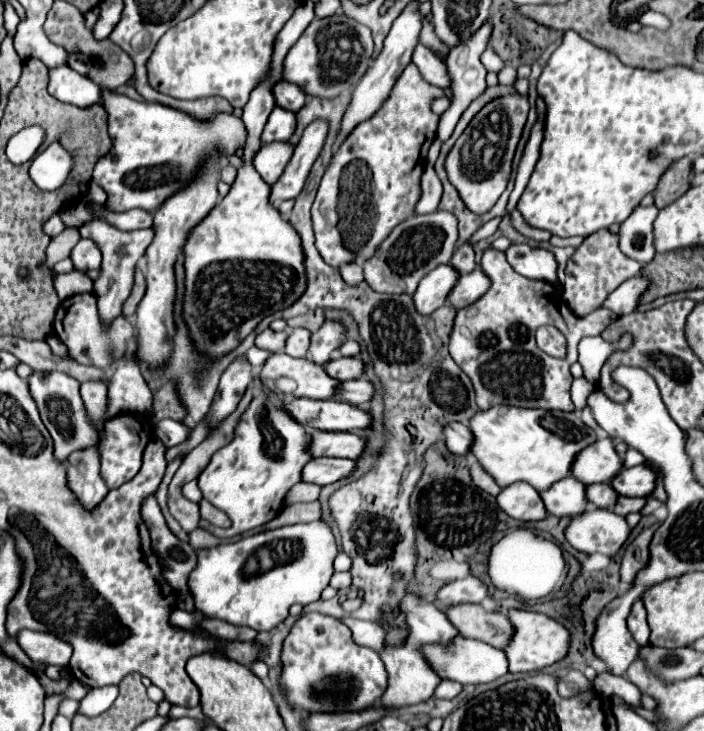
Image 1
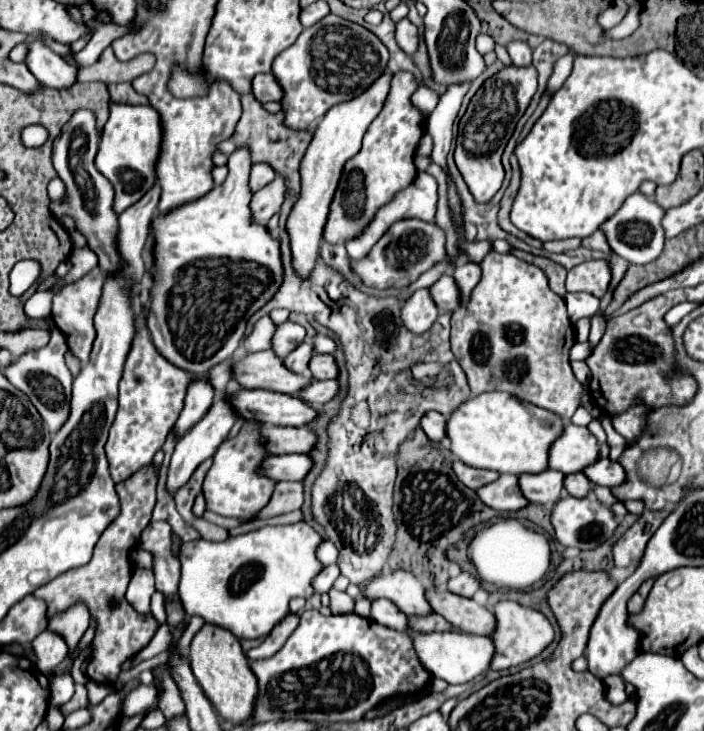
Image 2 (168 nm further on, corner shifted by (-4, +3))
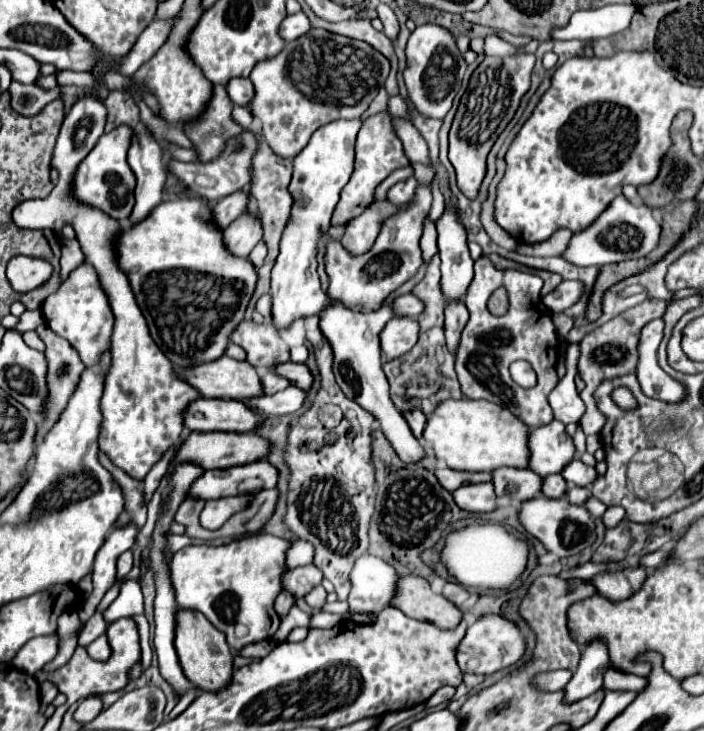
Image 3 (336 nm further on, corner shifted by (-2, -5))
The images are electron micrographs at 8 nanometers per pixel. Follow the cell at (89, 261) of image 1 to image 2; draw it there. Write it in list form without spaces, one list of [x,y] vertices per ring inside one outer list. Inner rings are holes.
[[[82,247],[82,249],[74,249],[68,257],[68,261],[72,263],[70,271],[62,277],[62,283],[74,283],[78,281],[82,275],[86,275],[90,269],[98,267],[98,257],[88,249],[88,247]]]

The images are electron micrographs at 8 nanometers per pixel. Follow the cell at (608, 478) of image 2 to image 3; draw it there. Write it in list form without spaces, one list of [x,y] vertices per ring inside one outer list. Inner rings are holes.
[[[574,459],[570,465],[566,465],[566,469],[562,471],[562,477],[570,483],[570,485],[578,485],[578,487],[588,487],[598,479],[598,471],[594,467],[584,465],[580,459]]]

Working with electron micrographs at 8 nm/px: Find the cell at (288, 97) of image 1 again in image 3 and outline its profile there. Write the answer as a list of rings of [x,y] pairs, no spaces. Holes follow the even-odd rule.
[[[236,77],[234,81],[230,81],[230,85],[226,89],[230,93],[230,99],[236,105],[248,105],[254,99],[254,85],[252,85],[250,79]]]

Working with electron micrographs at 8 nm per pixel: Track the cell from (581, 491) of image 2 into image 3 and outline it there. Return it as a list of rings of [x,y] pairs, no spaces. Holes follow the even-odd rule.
[[[554,475],[554,477],[544,477],[546,485],[542,485],[542,493],[546,497],[552,497],[552,499],[562,499],[566,497],[566,491],[568,491],[568,483],[566,479],[562,479],[562,475]]]

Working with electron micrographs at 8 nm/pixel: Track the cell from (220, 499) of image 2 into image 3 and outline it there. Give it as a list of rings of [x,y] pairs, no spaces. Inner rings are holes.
[[[236,495],[236,497],[220,497],[206,501],[204,511],[200,513],[200,523],[206,529],[220,529],[232,515],[244,511],[252,503],[254,495]]]

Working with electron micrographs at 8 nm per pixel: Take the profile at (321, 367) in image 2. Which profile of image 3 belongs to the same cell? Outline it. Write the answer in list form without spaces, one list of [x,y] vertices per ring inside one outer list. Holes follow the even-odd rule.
[[[284,363],[284,365],[278,365],[276,369],[274,369],[276,373],[282,373],[284,377],[290,377],[290,381],[292,381],[292,385],[298,385],[300,389],[310,389],[312,387],[312,383],[314,383],[314,377],[312,377],[312,373],[310,373],[310,369],[302,363],[302,365],[298,365],[298,363]]]

